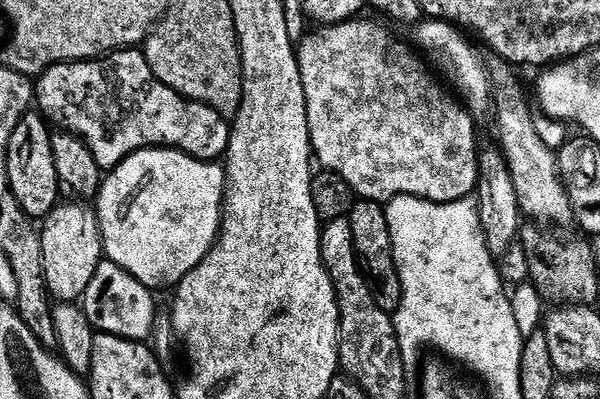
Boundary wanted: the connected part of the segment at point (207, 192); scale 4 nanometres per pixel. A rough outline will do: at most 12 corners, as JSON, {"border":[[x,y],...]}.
{"border":[[136,148],[102,178],[106,258],[178,286],[219,236],[225,169]]}

